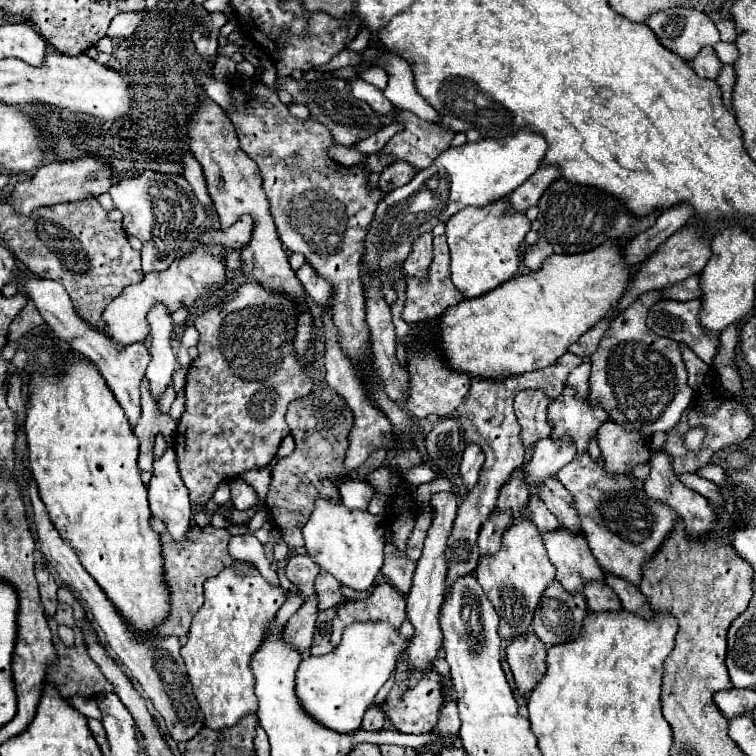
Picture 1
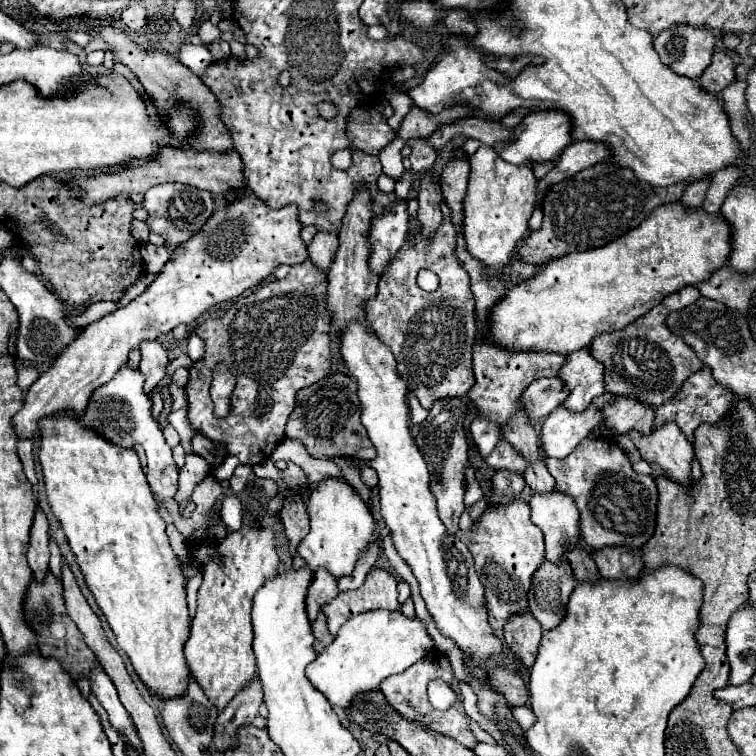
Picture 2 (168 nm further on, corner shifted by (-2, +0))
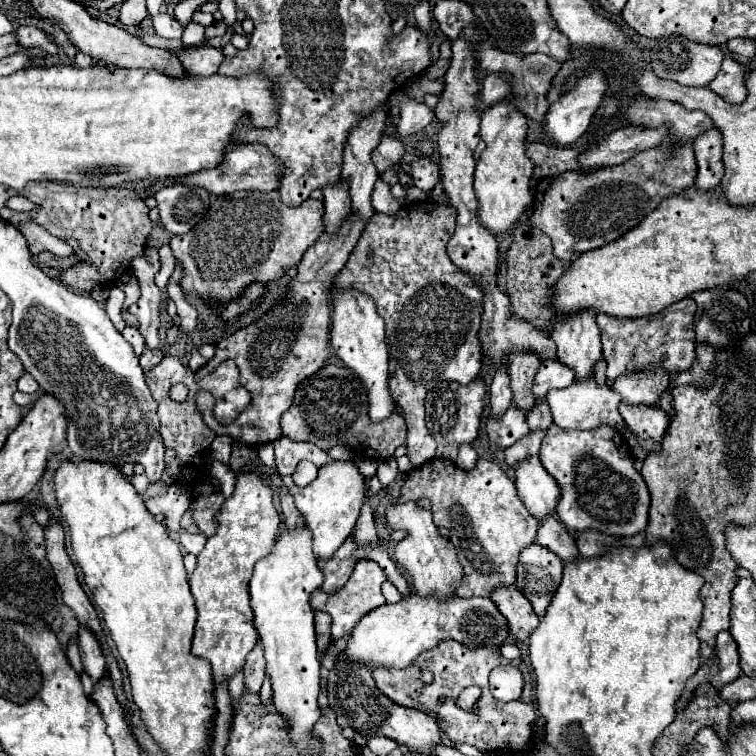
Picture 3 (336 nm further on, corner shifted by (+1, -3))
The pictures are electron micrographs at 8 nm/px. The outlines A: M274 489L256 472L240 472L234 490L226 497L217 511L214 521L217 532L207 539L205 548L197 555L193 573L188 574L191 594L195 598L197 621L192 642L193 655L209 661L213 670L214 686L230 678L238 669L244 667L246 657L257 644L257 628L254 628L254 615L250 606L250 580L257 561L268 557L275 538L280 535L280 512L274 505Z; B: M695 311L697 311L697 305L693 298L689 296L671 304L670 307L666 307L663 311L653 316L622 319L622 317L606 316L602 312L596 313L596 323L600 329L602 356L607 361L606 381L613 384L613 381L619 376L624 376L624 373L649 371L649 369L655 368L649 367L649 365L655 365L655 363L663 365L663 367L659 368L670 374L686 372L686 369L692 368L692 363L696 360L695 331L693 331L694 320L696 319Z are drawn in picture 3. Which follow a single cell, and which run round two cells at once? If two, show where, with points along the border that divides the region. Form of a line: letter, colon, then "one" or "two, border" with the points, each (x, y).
A: one
B: one

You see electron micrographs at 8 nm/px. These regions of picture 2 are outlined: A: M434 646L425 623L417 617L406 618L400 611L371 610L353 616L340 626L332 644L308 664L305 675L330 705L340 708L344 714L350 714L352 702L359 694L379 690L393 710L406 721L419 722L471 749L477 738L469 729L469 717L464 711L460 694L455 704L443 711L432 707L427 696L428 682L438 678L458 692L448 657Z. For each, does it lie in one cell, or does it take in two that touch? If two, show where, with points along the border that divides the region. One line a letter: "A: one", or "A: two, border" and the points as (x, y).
A: two, border (434, 648), (401, 672), (389, 675), (379, 685), (379, 689)

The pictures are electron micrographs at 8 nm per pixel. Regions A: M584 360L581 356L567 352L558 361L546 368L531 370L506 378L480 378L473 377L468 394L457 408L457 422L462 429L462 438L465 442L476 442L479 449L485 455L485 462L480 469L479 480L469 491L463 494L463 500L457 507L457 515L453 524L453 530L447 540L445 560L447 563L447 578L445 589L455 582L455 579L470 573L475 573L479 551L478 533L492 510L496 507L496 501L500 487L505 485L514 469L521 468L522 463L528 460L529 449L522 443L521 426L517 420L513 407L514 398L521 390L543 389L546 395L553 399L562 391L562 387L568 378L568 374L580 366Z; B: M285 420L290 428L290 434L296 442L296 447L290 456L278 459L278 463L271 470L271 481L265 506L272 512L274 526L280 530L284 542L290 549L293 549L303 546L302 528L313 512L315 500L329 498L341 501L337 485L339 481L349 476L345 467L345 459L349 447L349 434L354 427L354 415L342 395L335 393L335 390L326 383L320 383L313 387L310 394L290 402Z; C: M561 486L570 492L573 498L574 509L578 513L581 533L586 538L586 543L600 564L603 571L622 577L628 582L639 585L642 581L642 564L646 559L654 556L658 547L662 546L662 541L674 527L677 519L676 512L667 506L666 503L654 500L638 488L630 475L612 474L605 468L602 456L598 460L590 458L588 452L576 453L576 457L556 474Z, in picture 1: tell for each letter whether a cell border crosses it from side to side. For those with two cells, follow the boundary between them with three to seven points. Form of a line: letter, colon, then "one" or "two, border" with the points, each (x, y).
A: one
B: one
C: one

